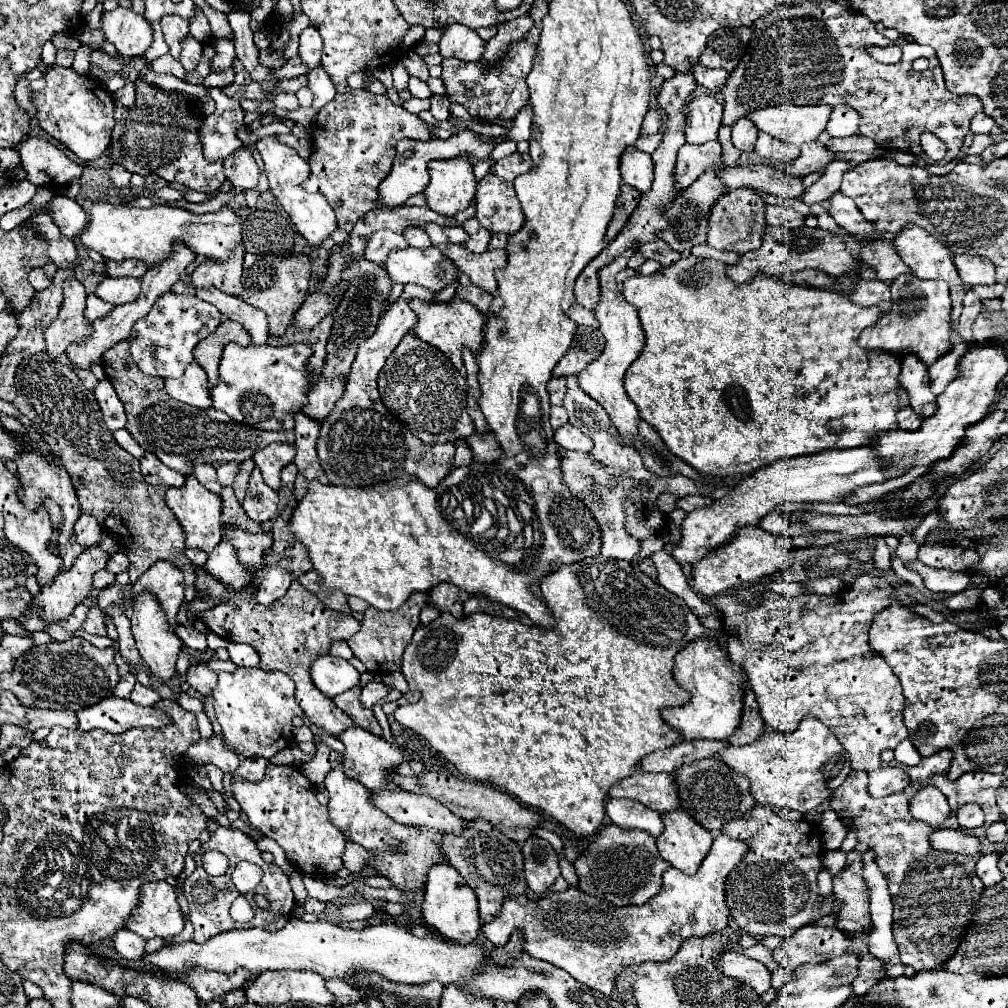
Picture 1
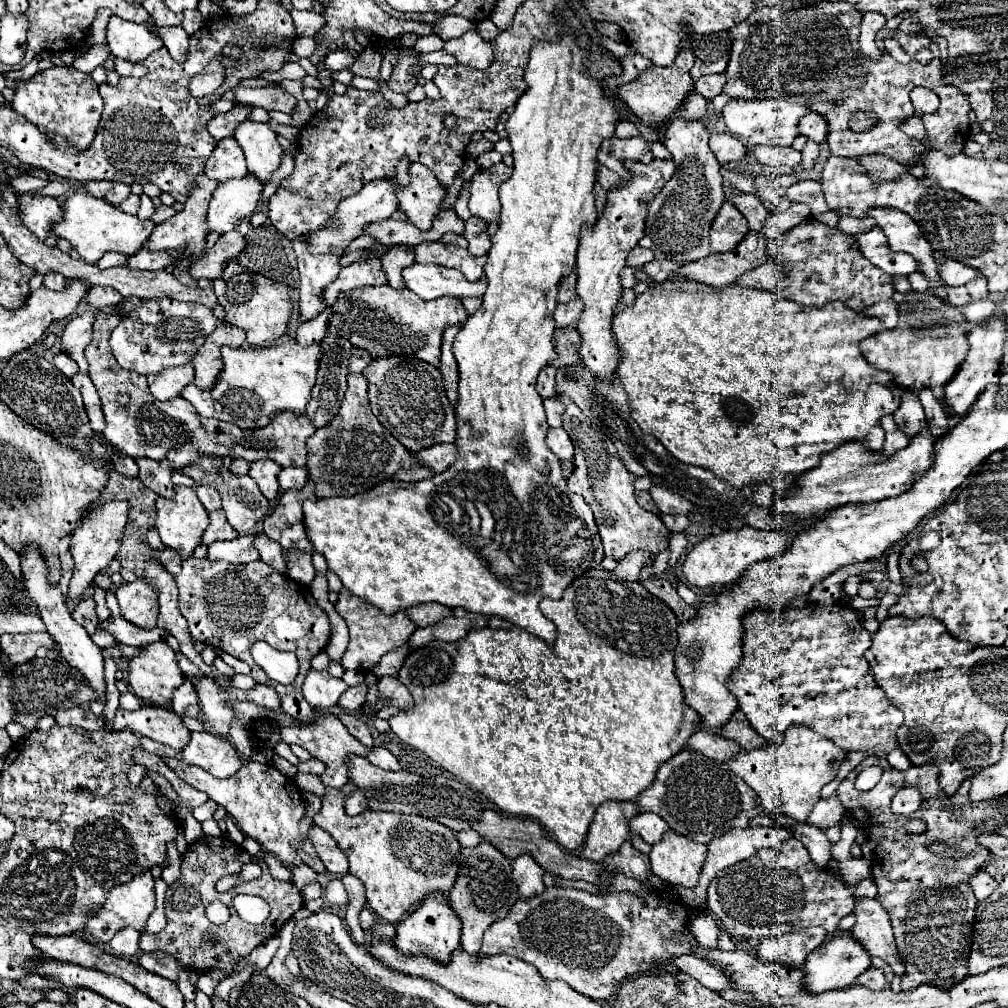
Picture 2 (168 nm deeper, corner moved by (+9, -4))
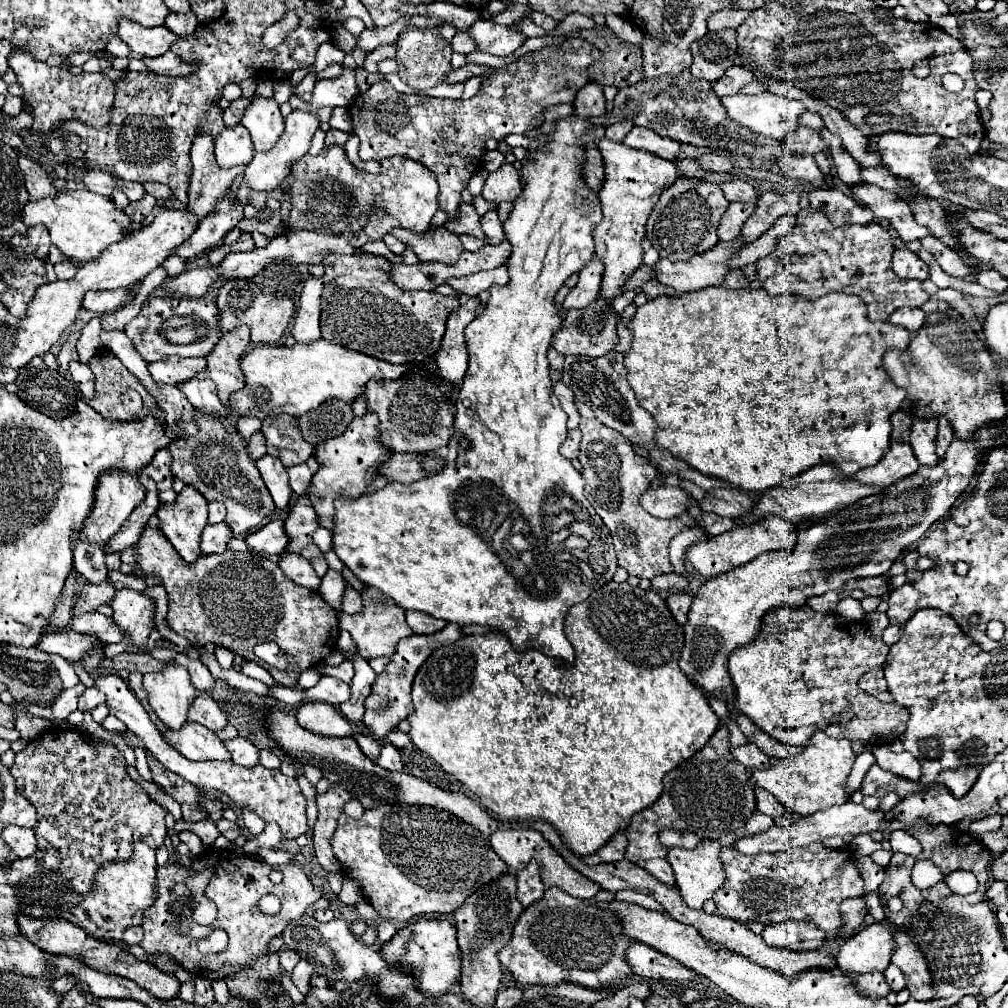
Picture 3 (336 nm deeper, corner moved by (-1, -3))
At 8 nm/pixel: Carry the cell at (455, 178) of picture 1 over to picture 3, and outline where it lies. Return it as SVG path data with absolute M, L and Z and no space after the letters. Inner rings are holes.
M329 147L329 149L323 149L317 157L305 155L303 159L299 159L293 165L291 175L281 183L279 189L275 189L271 193L251 193L249 203L261 211L269 197L281 199L283 189L289 187L289 191L291 191L291 217L287 221L289 229L307 229L307 231L317 231L317 233L333 233L333 231L343 233L351 239L351 243L355 247L363 247L367 241L383 239L383 235L391 233L393 227L405 227L405 229L411 229L417 233L429 231L431 217L435 215L435 211L439 207L439 203L437 203L439 185L437 185L433 171L423 167L421 163L415 163L415 161L399 157L399 155L383 159L381 167L383 169L379 175L361 173L351 165L351 161L347 159L345 151L341 151L341 147Z

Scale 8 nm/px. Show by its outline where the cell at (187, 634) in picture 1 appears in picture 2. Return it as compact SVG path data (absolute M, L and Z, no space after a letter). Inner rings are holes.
M111 616L103 626L99 624L99 628L109 632L115 638L115 642L127 644L127 646L143 646L143 644L151 644L157 640L165 640L169 636L169 632L163 632L161 628L143 630L143 628L127 622L121 616Z

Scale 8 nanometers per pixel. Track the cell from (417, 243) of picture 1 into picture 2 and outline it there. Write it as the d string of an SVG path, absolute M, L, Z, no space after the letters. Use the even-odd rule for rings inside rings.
M393 246L383 258L383 268L385 268L385 274L389 278L389 286L397 288L397 290L403 290L405 288L405 282L403 282L403 276L401 276L401 270L411 266L415 260L413 260L413 252L407 248L407 246Z

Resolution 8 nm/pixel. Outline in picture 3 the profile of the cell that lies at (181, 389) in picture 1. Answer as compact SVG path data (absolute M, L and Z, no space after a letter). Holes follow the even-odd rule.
M169 357L169 359L163 359L163 361L149 363L151 377L155 379L155 383L161 383L161 385L185 383L201 371L205 371L205 359Z

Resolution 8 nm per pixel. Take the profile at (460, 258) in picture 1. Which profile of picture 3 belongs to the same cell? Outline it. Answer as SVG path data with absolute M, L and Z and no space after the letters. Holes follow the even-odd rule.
M444 226L437 227L433 233L428 235L405 231L405 229L395 229L393 235L411 245L419 261L441 261L441 263L457 263L459 255L463 253L463 245L459 241L458 235L447 231Z

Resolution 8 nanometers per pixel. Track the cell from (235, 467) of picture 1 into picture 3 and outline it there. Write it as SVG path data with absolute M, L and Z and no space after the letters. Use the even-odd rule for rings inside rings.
M219 501L209 503L209 523L221 523L225 519L225 507Z

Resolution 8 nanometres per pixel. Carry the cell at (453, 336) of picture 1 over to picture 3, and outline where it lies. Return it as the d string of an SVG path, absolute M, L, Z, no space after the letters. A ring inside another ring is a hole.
M355 253L355 255L327 255L323 261L325 275L321 277L325 283L321 295L321 337L343 345L347 349L383 359L387 363L423 363L437 355L441 347L441 339L445 335L445 323L451 311L457 307L457 301L449 297L437 295L433 291L403 291L399 289L387 275L387 267L391 263L385 257L371 253Z

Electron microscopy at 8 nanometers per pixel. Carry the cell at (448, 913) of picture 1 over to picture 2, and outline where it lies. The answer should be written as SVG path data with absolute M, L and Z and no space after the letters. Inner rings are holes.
M437 894L429 896L429 900L423 900L419 910L415 910L397 926L397 934L391 940L391 944L405 956L427 956L437 960L439 964L447 964L451 954L459 948L459 936L461 936L461 920L453 916L453 910L449 908L447 900L441 894Z

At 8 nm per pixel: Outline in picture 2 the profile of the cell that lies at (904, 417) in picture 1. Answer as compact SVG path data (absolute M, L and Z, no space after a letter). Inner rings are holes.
M887 420L885 428L887 428L887 434L885 434L883 450L881 450L883 456L891 456L893 452L897 452L897 450L901 450L901 448L905 448L909 444L909 438L893 424L893 420Z

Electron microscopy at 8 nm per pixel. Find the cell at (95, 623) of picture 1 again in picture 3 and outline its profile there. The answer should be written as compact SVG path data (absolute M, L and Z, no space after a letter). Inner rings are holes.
M103 581L101 585L83 585L79 591L79 599L75 601L73 613L79 617L83 613L89 611L97 611L99 605L109 605L111 603L111 595L115 595L115 589L111 587L111 583Z

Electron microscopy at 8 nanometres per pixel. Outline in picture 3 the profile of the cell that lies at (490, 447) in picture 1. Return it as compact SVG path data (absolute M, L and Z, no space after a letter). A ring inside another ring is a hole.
M393 453L387 463L379 467L379 473L399 483L413 483L425 479L429 471L423 469L425 453Z

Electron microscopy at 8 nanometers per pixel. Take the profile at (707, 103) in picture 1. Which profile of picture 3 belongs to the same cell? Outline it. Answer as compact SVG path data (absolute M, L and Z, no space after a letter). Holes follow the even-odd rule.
M679 177L669 189L661 193L655 209L651 211L647 221L647 239L659 251L661 257L671 261L687 261L693 255L709 251L719 243L717 227L727 207L729 201L725 199L717 183Z

